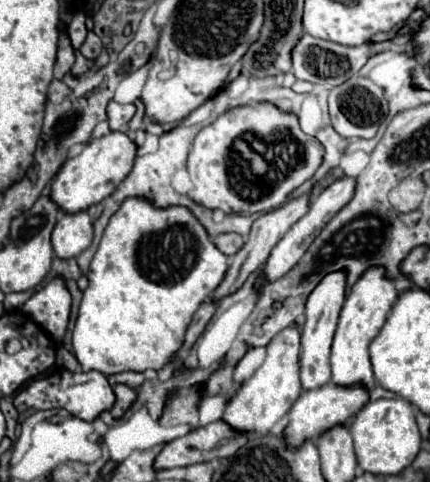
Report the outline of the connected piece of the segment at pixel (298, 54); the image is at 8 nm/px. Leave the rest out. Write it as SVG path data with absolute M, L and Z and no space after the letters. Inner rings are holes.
M305 35L297 47L293 49L293 73L297 79L303 81L311 81L317 85L323 85L327 89L341 85L343 81L347 81L353 73L357 73L371 55L379 53L379 51L387 51L391 49L391 41L383 41L383 43L375 43L375 45L359 45L359 47L347 47L347 45L339 45L333 41L323 41L323 39L315 39L311 35Z

